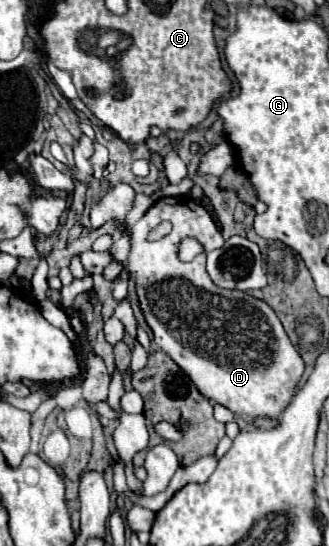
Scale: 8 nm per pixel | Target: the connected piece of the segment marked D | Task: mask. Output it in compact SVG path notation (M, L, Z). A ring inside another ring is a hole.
M162 197L142 215L138 225L134 225L128 233L128 237L132 243L126 263L128 279L134 279L136 283L140 309L160 349L166 351L180 369L186 371L198 391L212 403L228 407L238 417L280 417L294 397L296 385L304 371L304 361L298 355L296 347L290 343L280 319L264 301L242 291L228 291L216 287L208 277L206 253L224 245L224 237L216 227L212 215L202 205L194 203L192 197ZM162 221L172 223L170 235L150 243L146 239L148 233ZM184 237L196 237L204 245L206 253L198 255L190 263L182 263L176 251L180 239Z

